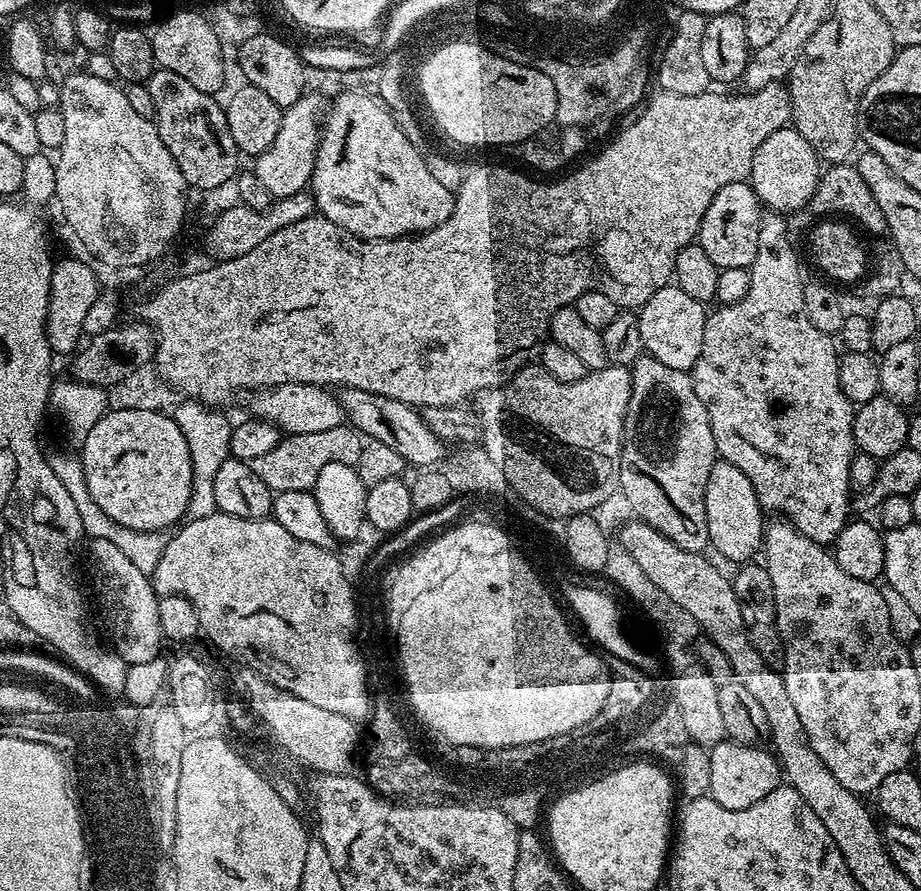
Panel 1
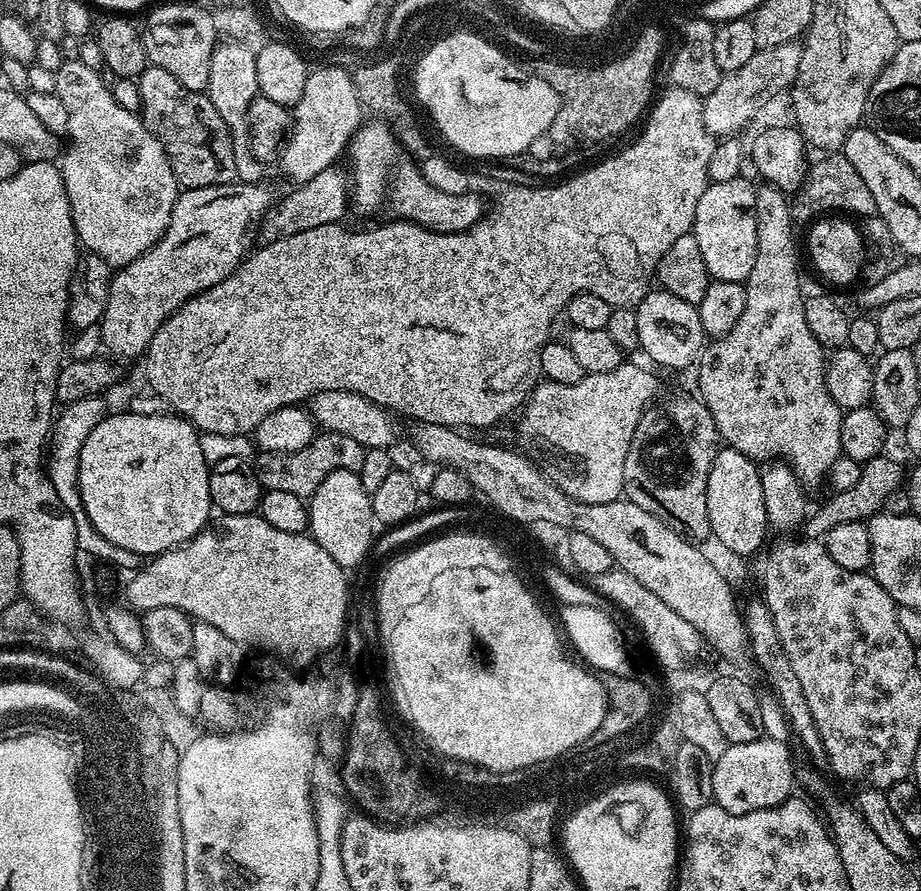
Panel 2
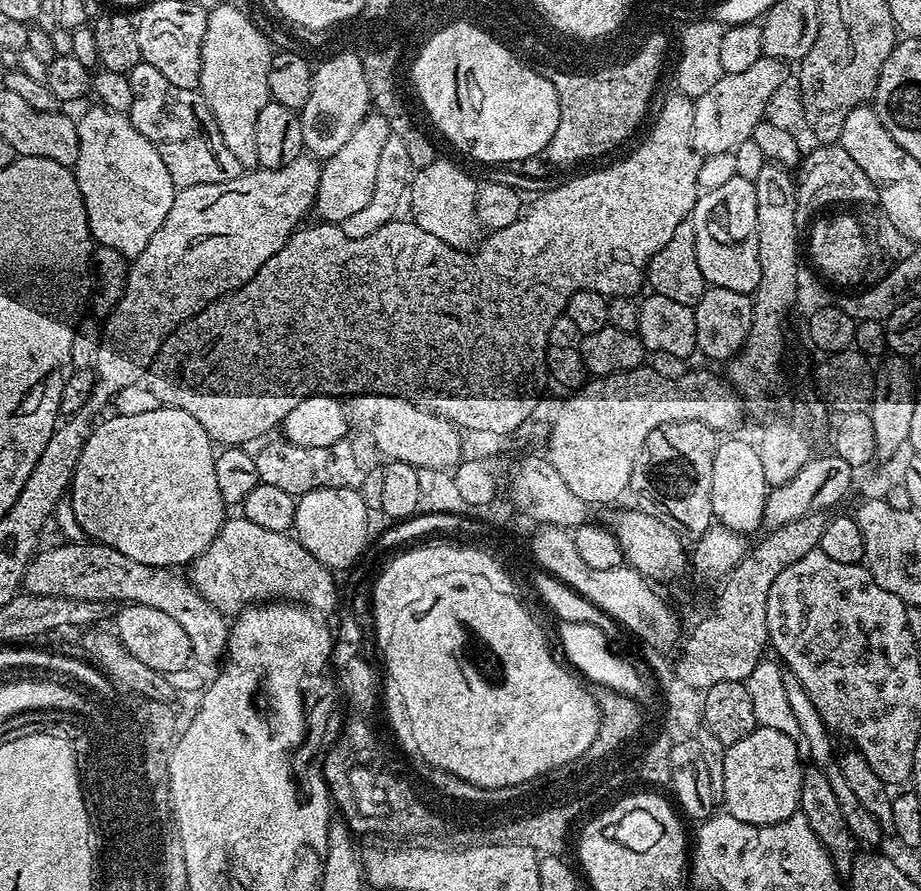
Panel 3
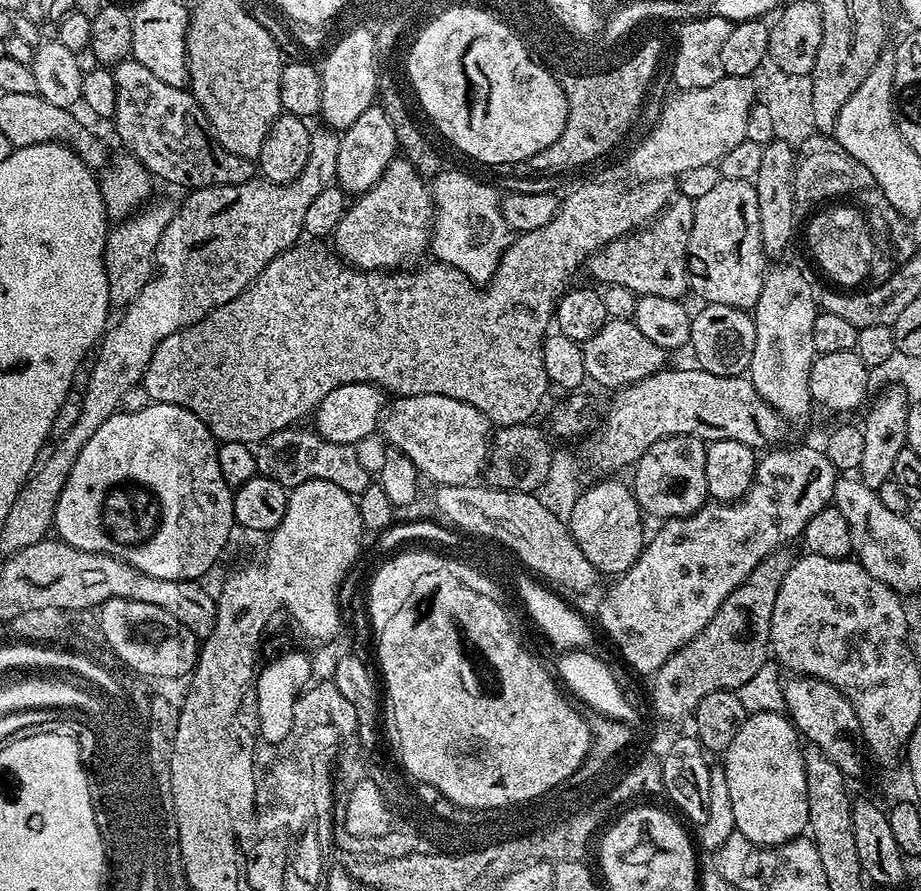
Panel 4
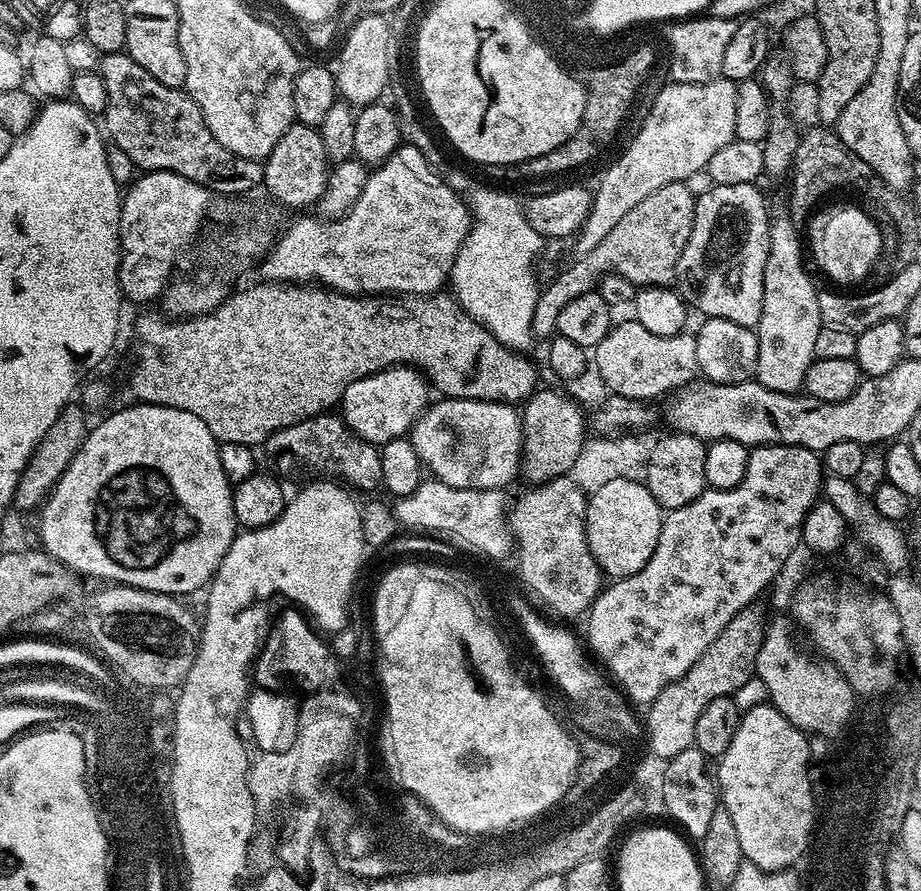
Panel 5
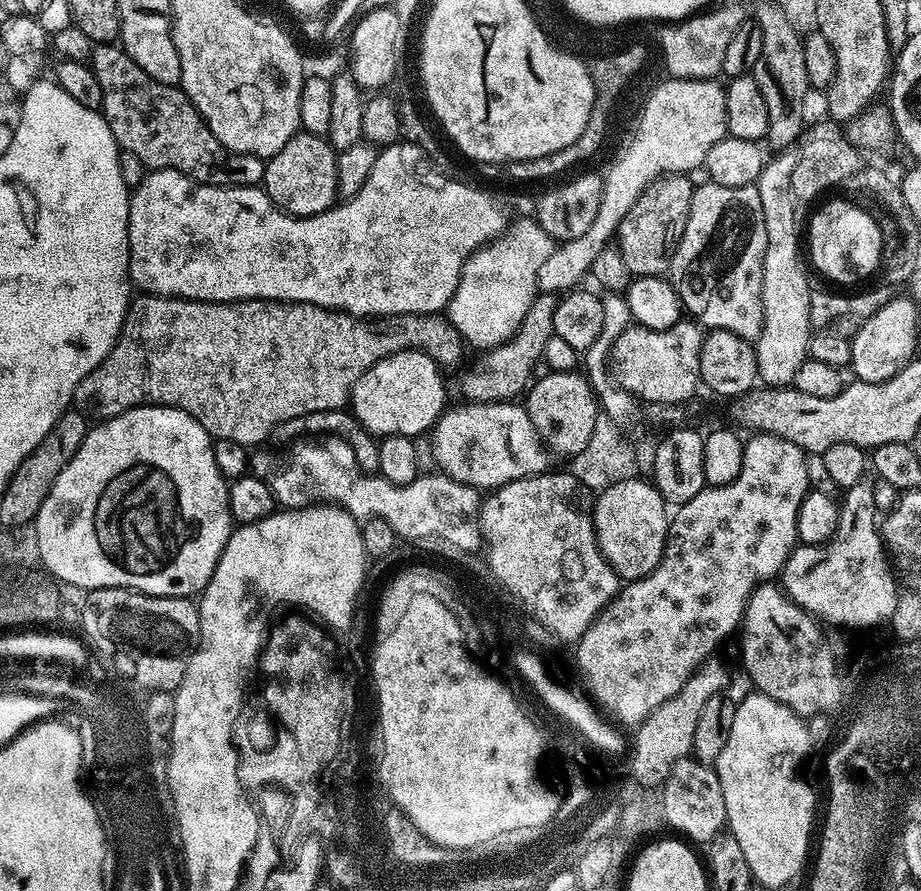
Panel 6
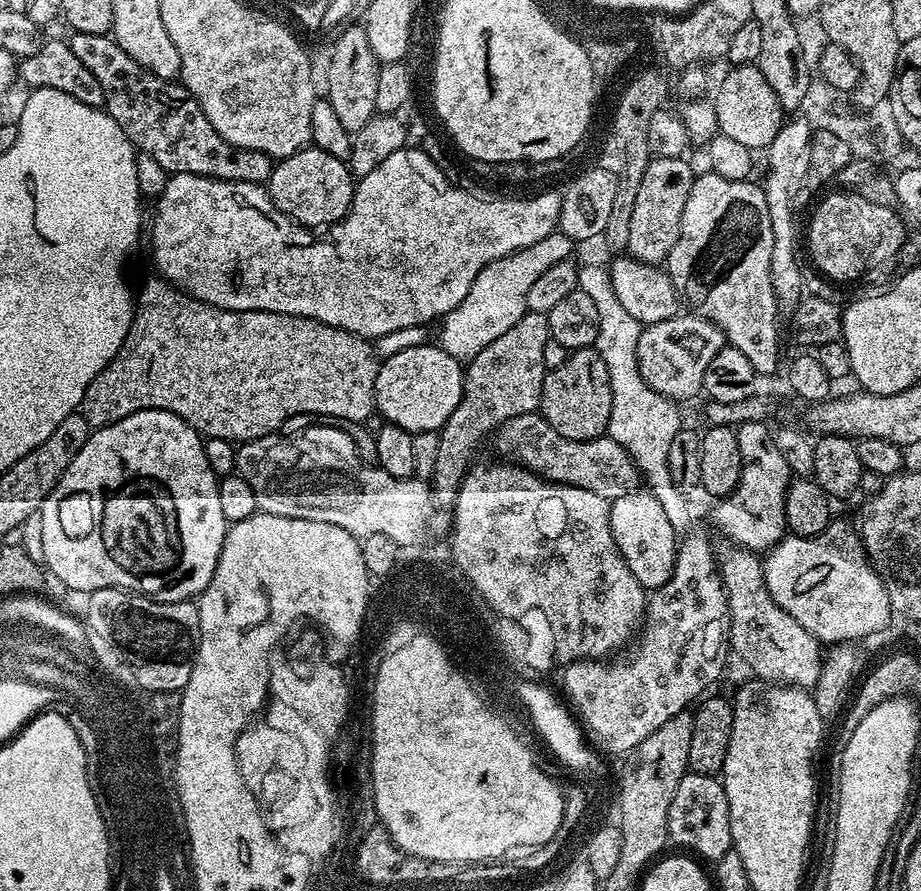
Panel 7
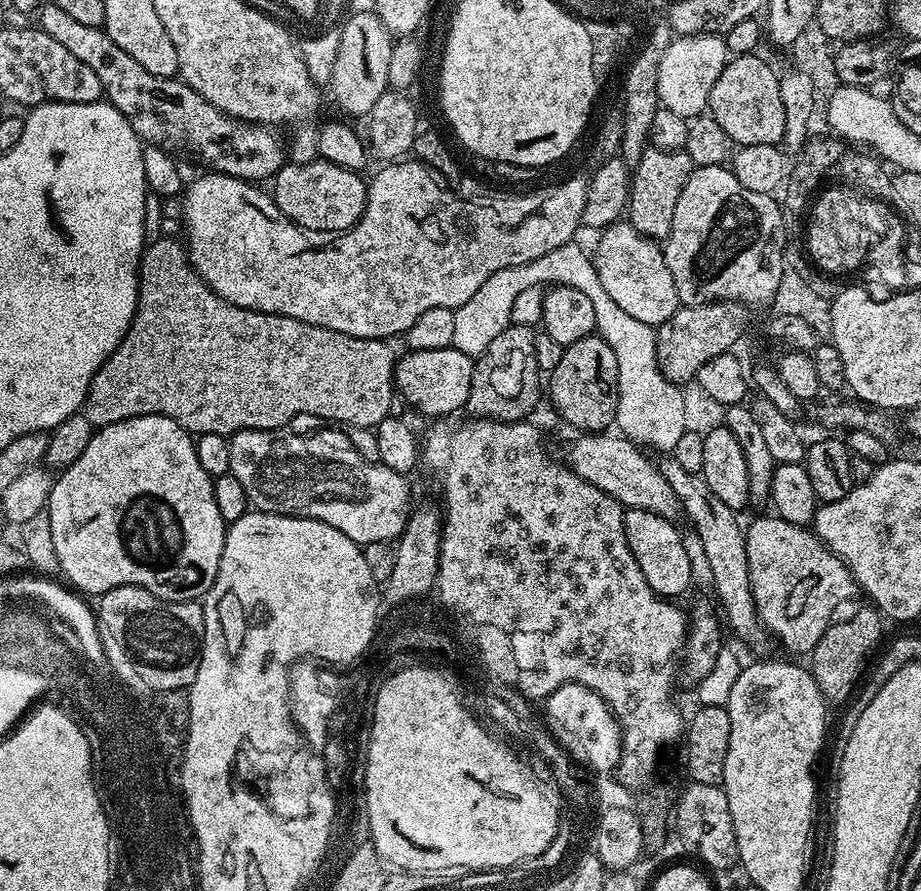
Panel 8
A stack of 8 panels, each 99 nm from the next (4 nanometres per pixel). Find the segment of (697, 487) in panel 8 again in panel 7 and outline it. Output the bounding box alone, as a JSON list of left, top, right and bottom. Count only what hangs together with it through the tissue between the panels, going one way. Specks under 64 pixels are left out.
[718,547,824,690]

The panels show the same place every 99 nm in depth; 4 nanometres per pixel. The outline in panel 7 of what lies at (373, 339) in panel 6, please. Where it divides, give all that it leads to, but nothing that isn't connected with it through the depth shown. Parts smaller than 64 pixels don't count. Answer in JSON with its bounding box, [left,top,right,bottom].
[78,278,378,442]

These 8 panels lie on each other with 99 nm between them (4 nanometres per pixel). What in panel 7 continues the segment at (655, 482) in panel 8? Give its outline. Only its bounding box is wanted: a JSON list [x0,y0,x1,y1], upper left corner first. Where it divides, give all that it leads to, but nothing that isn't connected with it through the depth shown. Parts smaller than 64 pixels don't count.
[495,411,642,502]

